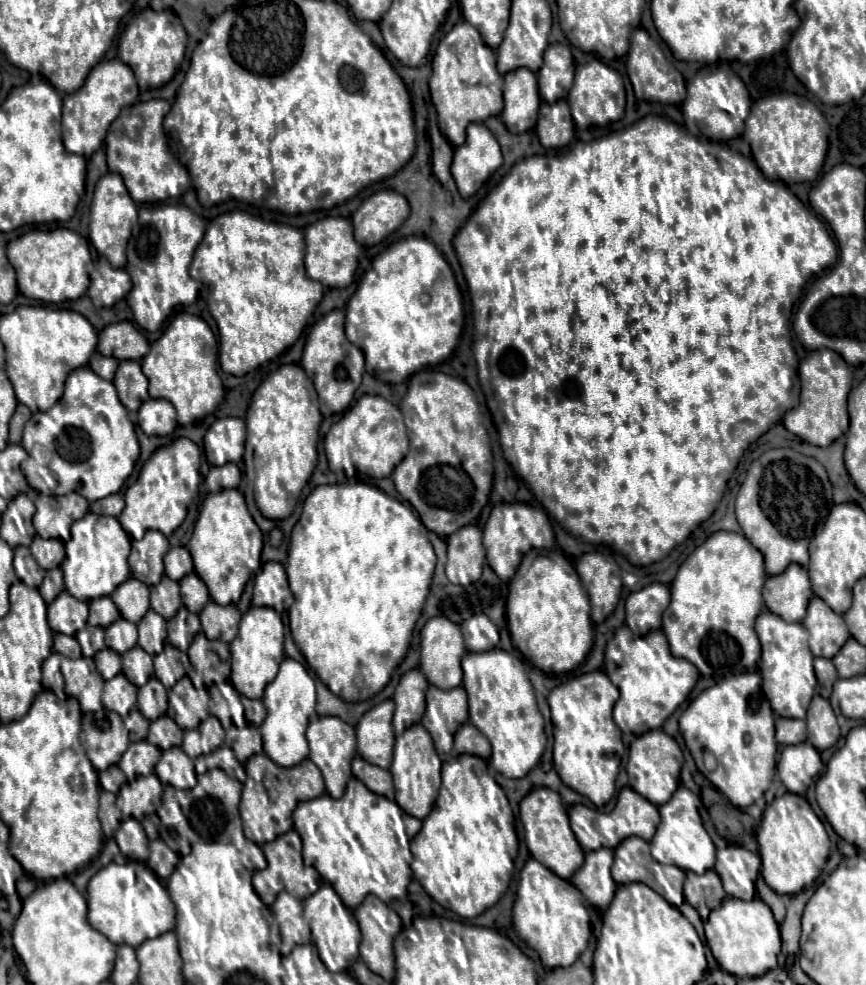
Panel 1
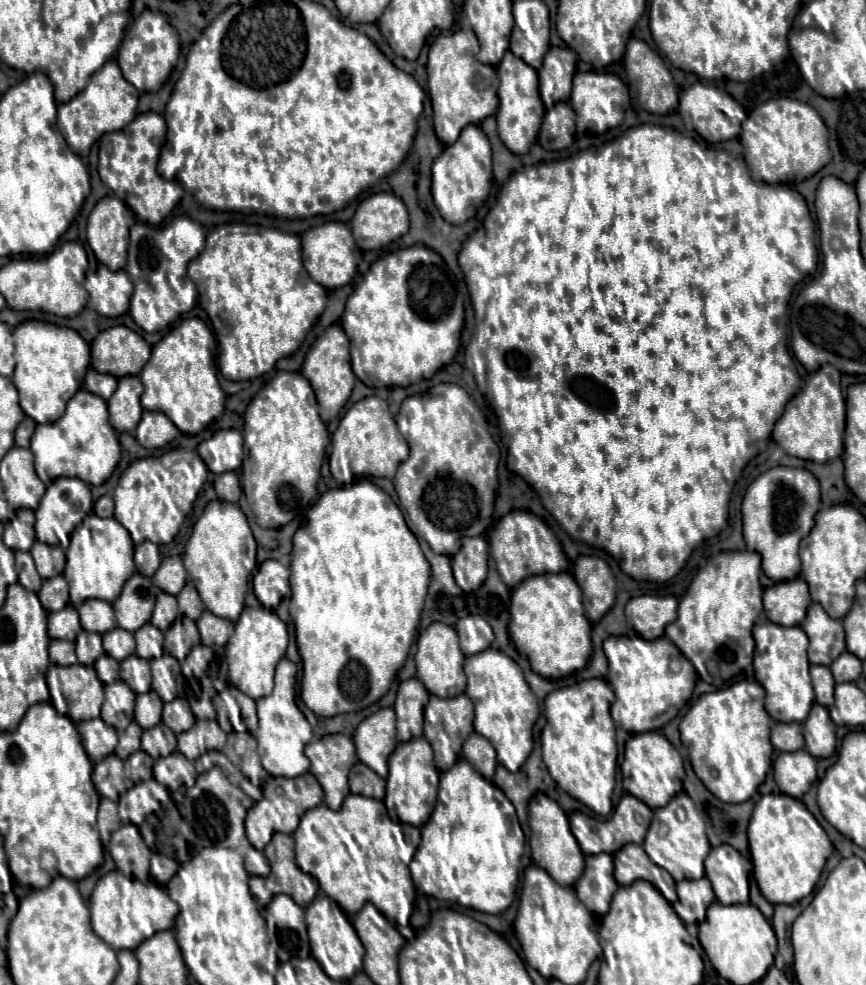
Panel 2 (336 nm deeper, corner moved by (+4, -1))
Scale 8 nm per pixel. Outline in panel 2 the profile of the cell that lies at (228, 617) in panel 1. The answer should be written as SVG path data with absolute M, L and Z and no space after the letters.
M205 610L203 616L197 620L197 628L199 628L199 644L224 646L227 644L227 638L231 636L233 622L225 620L225 618L219 618L219 616L211 614L209 610Z

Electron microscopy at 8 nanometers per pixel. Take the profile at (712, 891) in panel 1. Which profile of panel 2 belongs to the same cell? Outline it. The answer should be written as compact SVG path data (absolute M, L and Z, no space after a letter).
M683 880L676 884L679 897L673 908L683 922L702 922L705 919L707 906L715 900L711 882L701 880Z

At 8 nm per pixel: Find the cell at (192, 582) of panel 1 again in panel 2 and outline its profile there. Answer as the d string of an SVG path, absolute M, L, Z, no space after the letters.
M187 582L185 588L177 594L177 602L179 602L179 612L191 620L197 620L205 610L205 606L191 582Z

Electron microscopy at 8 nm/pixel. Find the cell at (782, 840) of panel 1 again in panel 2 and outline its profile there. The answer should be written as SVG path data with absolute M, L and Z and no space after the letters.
M787 794L761 796L749 820L747 834L752 874L761 894L771 904L795 904L813 892L821 870L833 852L833 844L801 800Z

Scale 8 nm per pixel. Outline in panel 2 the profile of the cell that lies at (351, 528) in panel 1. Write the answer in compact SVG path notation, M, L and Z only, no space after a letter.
M359 480L357 484L351 484L347 488L337 488L337 490L327 490L309 510L307 514L307 524L303 528L297 530L295 538L293 538L293 552L291 552L291 604L289 604L289 612L291 618L295 622L295 636L297 636L297 648L303 660L303 678L301 678L301 700L303 704L313 710L317 716L337 716L337 714L345 714L345 712L357 712L363 710L371 704L375 704L381 696L387 694L391 682L395 680L397 672L403 668L405 658L409 654L411 642L417 634L417 626L419 626L419 618L421 618L421 610L423 610L423 602L427 596L427 588L429 588L429 578L431 578L431 568L429 562L425 560L417 538L413 536L413 532L407 528L403 512L399 510L399 506L393 502L393 498L389 494L385 494L379 486L375 486L371 480Z

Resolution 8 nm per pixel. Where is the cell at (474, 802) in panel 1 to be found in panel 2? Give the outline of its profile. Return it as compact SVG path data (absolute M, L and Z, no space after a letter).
M459 760L451 770L441 774L439 800L429 822L421 828L421 836L421 846L409 864L413 882L421 892L487 914L501 914L511 906L518 886L525 836L515 808L507 796L495 784L485 780L477 770L473 770L467 760Z

